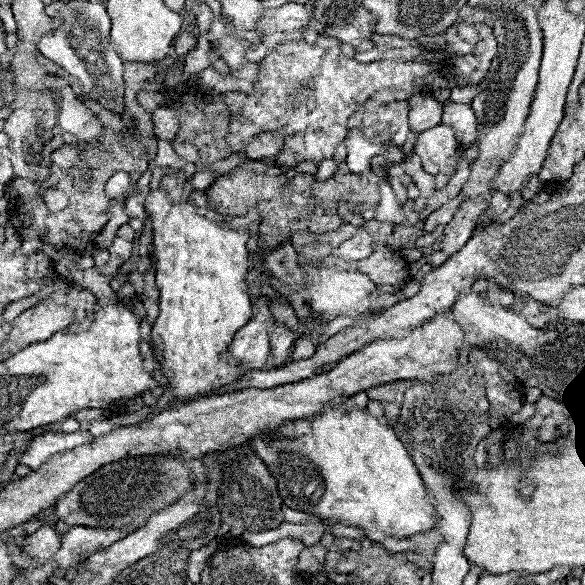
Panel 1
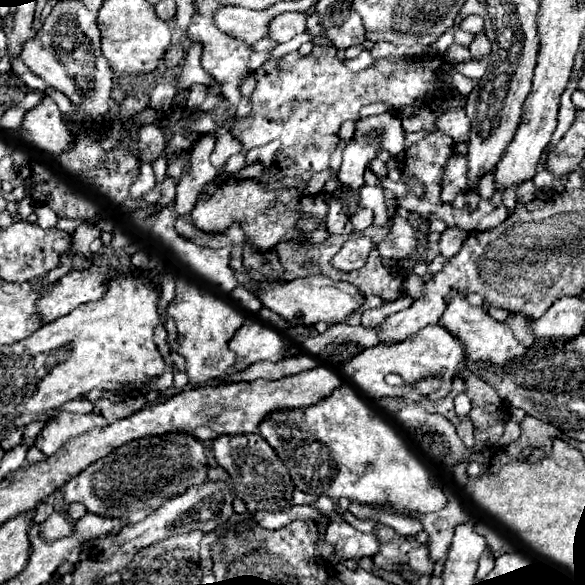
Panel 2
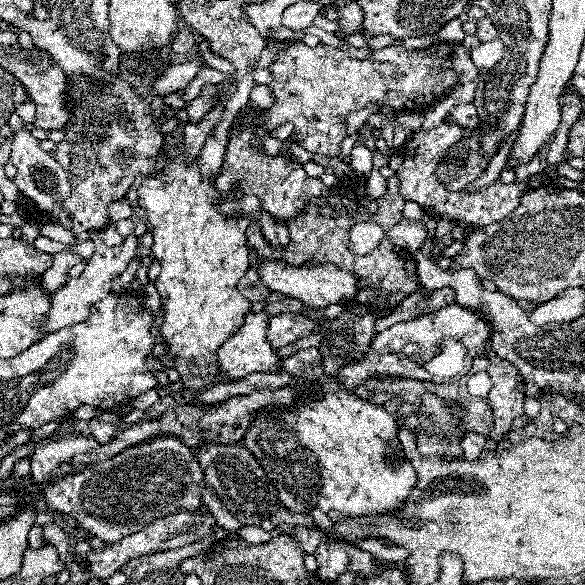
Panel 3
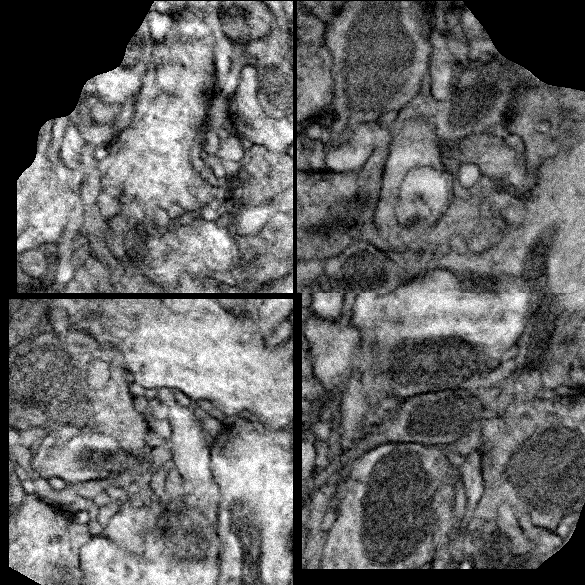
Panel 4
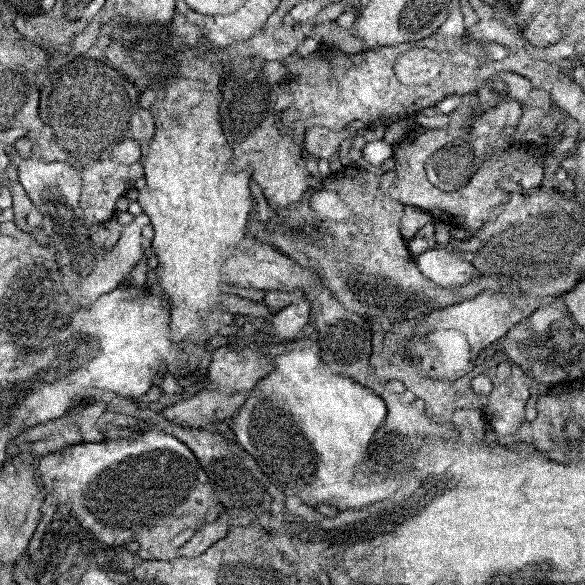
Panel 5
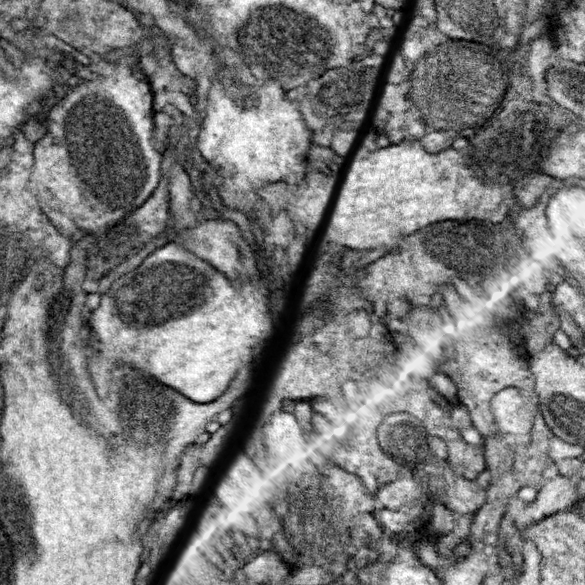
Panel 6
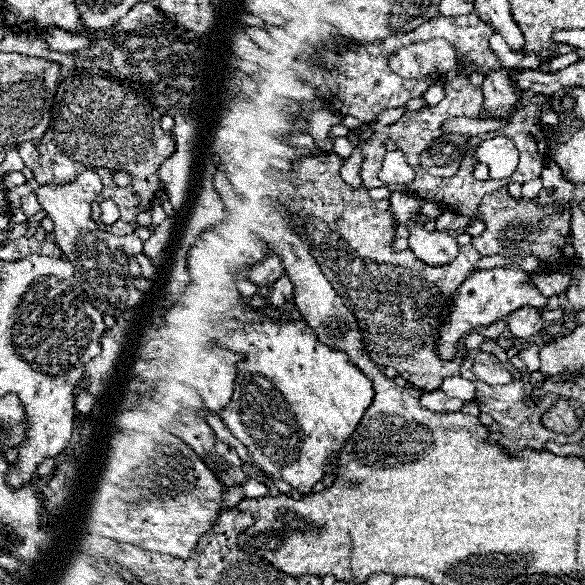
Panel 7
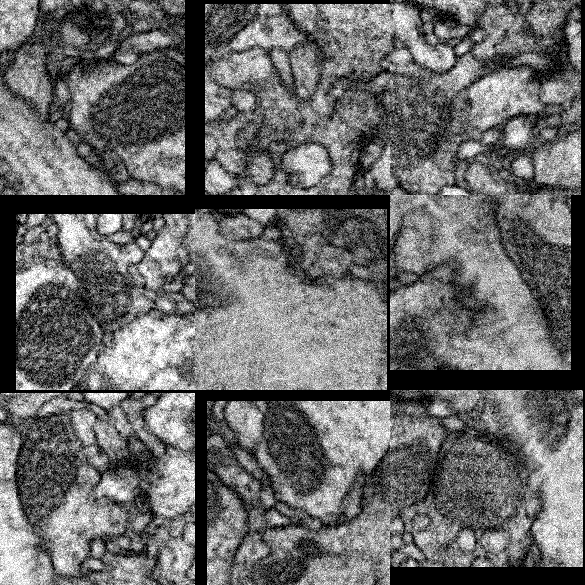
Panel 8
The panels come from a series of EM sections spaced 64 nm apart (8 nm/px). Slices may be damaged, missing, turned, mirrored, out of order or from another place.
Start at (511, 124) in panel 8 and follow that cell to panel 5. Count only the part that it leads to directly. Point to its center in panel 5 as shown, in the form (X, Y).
(538, 324)

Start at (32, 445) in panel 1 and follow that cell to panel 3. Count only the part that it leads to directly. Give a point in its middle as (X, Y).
(115, 497)

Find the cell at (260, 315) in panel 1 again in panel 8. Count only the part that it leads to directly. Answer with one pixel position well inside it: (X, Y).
(244, 419)

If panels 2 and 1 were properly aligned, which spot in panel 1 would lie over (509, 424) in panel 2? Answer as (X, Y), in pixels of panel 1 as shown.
(526, 402)

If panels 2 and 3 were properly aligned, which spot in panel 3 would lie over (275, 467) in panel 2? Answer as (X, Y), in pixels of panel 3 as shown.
(263, 483)

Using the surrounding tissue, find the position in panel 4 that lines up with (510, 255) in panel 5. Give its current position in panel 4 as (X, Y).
(371, 85)

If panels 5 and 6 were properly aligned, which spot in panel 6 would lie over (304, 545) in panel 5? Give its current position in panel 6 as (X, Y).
(46, 311)

